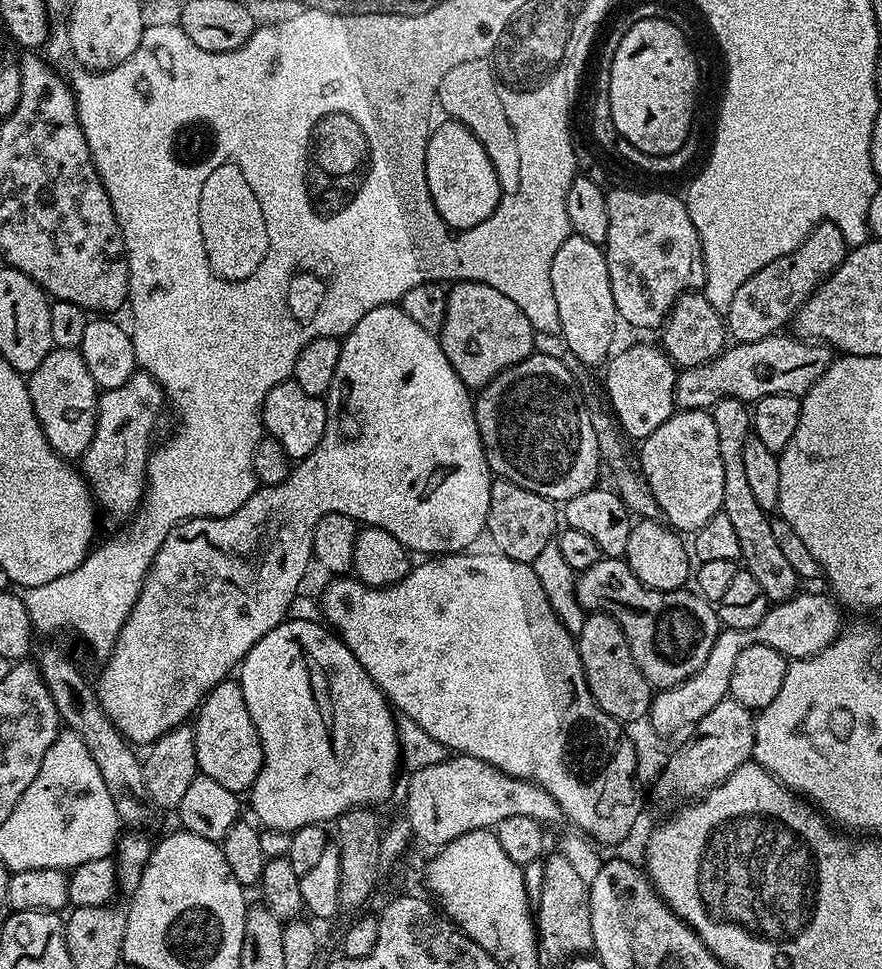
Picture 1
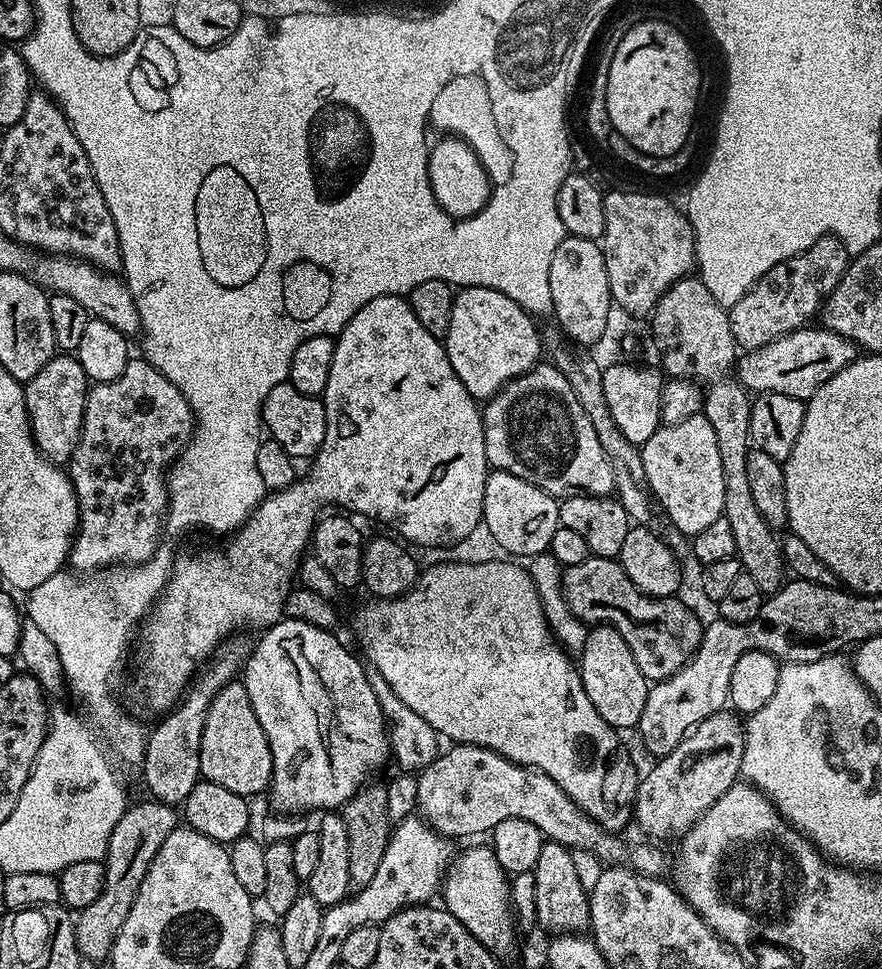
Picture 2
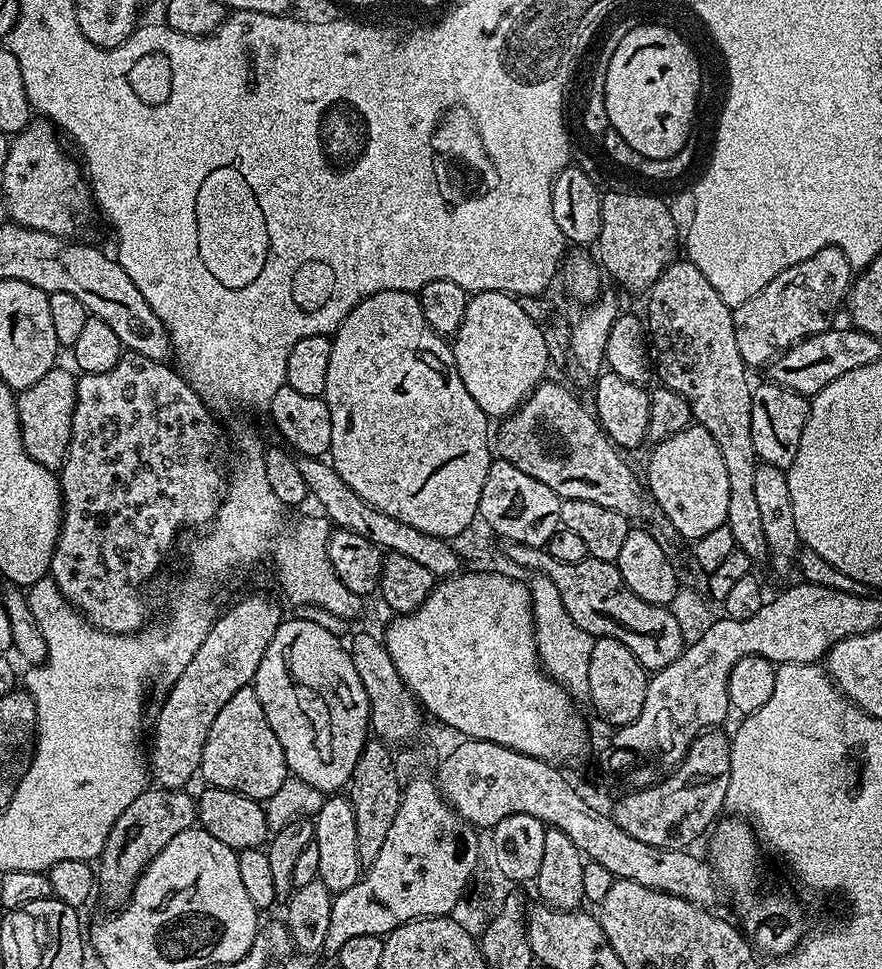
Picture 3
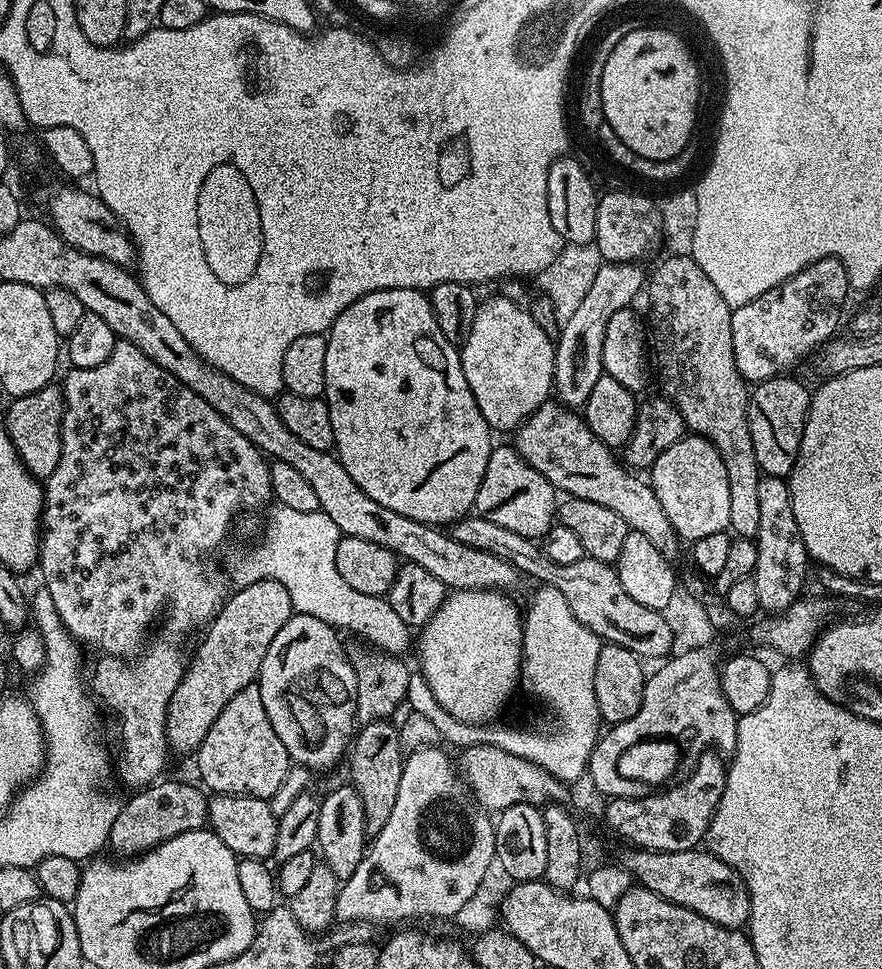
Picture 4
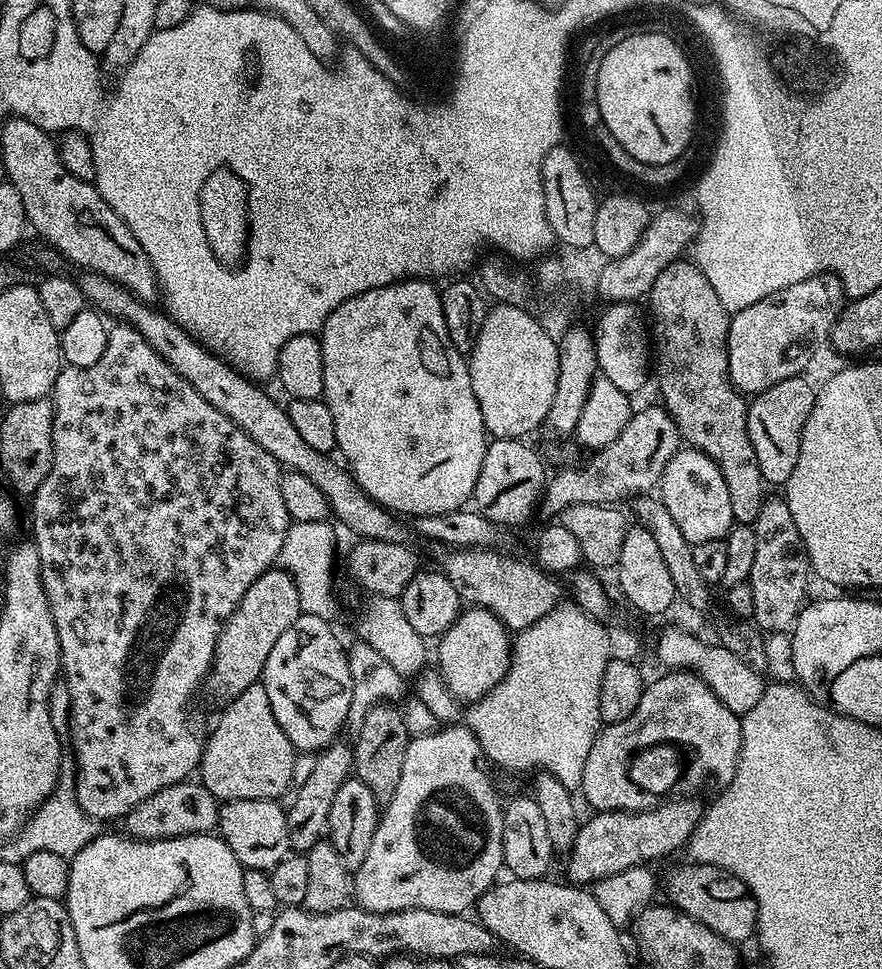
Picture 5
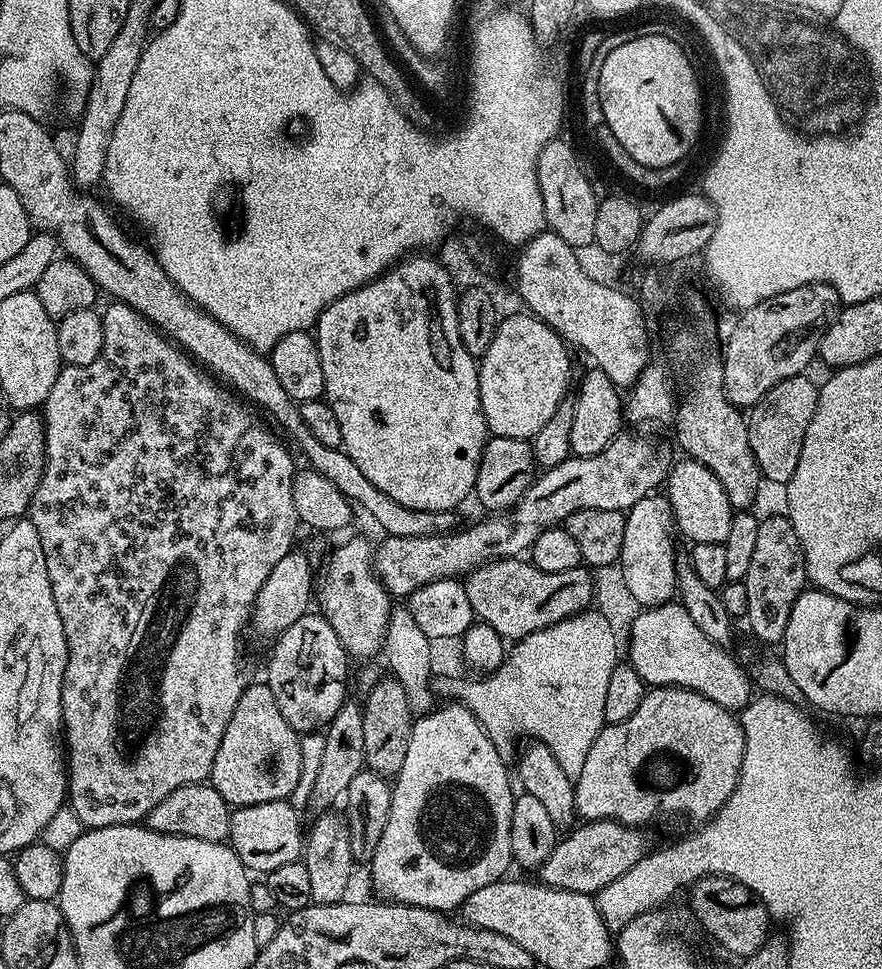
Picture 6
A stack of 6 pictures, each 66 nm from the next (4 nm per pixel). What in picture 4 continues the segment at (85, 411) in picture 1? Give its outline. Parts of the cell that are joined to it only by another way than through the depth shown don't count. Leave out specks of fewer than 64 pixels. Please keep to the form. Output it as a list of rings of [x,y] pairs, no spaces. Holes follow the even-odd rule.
[[[55,383],[48,384],[34,394],[17,396],[11,401],[8,413],[2,416],[2,423],[8,428],[10,442],[26,470],[37,480],[43,482],[54,470],[62,458],[62,418],[64,417],[64,389]]]

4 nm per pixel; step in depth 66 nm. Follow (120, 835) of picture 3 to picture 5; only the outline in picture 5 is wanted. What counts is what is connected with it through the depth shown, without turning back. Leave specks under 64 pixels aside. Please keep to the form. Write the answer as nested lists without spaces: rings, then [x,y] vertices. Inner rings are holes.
[[[181,782],[150,794],[146,802],[138,802],[130,814],[123,817],[123,831],[134,840],[169,840],[175,836],[203,836],[217,831],[220,804],[216,796],[199,782]]]

